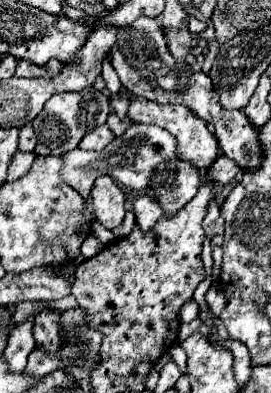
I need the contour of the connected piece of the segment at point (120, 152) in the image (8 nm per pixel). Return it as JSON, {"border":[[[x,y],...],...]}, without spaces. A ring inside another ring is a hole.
{"border":[[[133,123],[121,137],[115,137],[111,145],[103,151],[81,151],[73,149],[71,153],[63,155],[63,179],[81,193],[81,197],[87,201],[87,193],[91,191],[93,181],[99,175],[109,175],[113,177],[121,187],[127,191],[141,193],[151,185],[151,179],[155,177],[155,171],[159,171],[159,165],[165,165],[165,161],[177,161],[177,141],[175,137],[157,127],[157,125],[141,125]]]}

